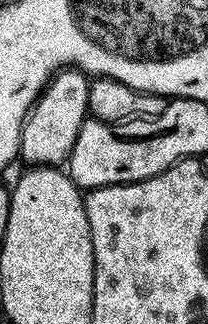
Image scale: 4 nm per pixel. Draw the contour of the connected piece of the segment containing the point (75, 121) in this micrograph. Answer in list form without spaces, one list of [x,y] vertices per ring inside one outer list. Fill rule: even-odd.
[[[61,68],[52,75],[45,91],[36,95],[29,115],[21,129],[20,161],[29,166],[56,166],[68,163],[69,154],[75,148],[76,137],[89,113],[90,79],[80,70]]]

